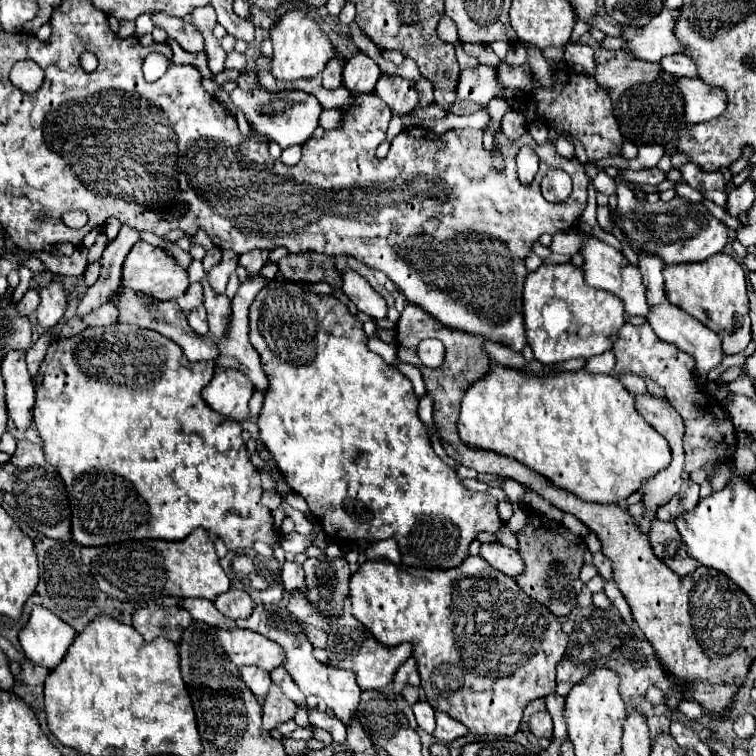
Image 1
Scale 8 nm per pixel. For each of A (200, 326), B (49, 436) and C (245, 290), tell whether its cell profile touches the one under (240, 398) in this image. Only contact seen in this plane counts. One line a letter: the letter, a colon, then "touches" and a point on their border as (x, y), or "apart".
A: apart
B: touches (217, 411)
C: touches (240, 371)

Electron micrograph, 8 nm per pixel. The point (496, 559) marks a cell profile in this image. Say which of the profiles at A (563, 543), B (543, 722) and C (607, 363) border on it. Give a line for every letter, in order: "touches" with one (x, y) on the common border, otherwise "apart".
A: touches (524, 564)
B: apart
C: apart

